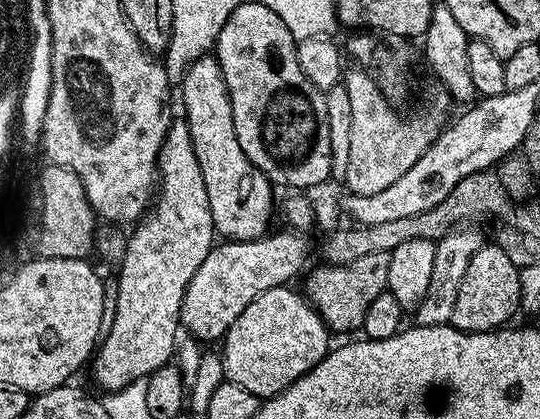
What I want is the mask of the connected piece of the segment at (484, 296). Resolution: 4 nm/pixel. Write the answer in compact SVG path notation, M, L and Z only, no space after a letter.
M496 243L482 245L479 251L475 251L475 255L471 255L471 263L467 263L467 271L463 274L463 281L459 283L459 291L449 324L464 333L486 333L492 329L508 326L512 322L509 320L519 313L520 309L521 270L515 263L511 263L511 258L507 256L507 251L503 251L503 247L499 247Z

